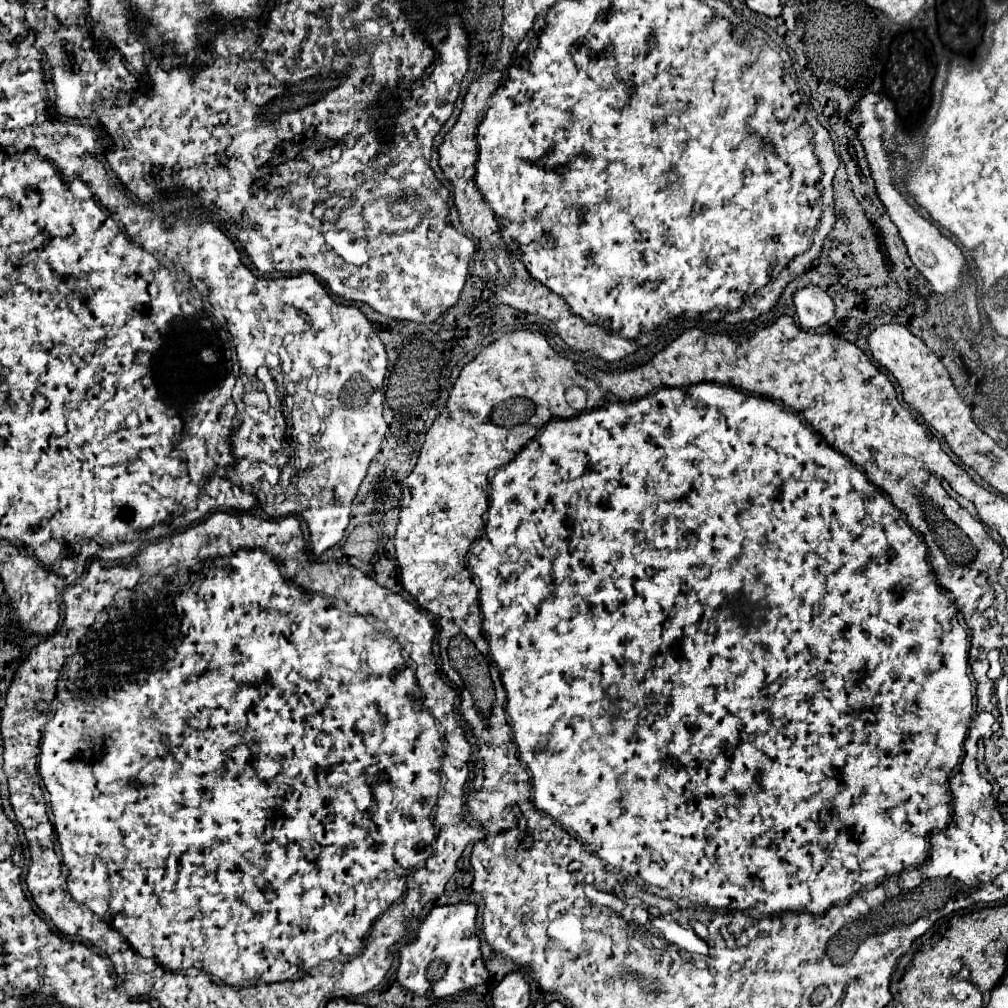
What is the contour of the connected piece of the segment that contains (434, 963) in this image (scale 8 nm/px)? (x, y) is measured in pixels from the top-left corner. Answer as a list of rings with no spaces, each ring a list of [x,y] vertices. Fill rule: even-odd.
[[[446,904],[446,906],[434,906],[432,912],[426,916],[422,926],[416,932],[416,938],[406,944],[400,950],[400,966],[398,966],[398,982],[412,990],[418,996],[426,996],[430,990],[430,998],[444,998],[454,996],[462,990],[468,990],[472,986],[484,984],[488,980],[488,970],[482,960],[480,952],[480,938],[476,932],[476,904]]]

